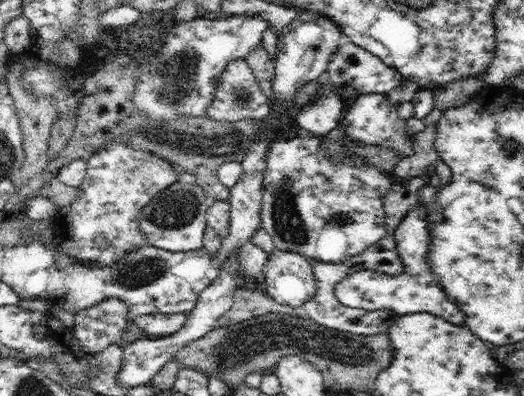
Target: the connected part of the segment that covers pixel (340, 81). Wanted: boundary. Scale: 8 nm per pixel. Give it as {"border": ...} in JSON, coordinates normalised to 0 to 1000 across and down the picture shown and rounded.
{"border":[[[676,106],[643,119],[626,159],[616,202],[628,205],[653,237],[670,235],[679,242],[700,235],[737,237],[773,205],[769,189],[750,167],[737,164],[719,139],[681,116]]]}

